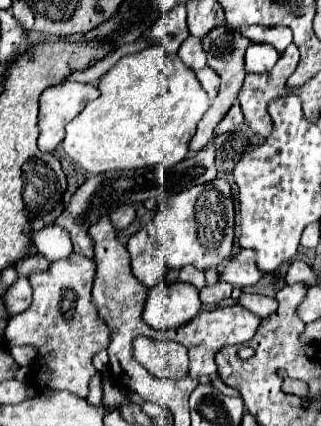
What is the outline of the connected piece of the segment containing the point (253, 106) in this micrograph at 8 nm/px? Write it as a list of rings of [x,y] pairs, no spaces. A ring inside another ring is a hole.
[[[290,45],[282,57],[278,59],[276,67],[268,73],[248,73],[244,87],[240,91],[240,105],[244,113],[244,121],[250,125],[250,129],[262,137],[270,137],[272,131],[272,119],[270,113],[266,113],[266,107],[270,99],[282,97],[286,89],[286,79],[294,73],[298,67],[298,47]]]

